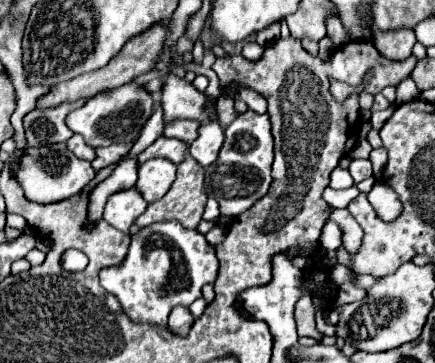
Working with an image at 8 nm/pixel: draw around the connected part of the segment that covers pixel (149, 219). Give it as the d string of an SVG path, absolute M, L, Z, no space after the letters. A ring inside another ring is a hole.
M188 154L186 160L182 160L178 164L178 174L176 174L176 180L174 184L170 186L170 190L158 200L158 202L152 202L148 204L146 212L136 220L136 224L140 228L144 226L150 226L152 222L180 222L184 228L190 228L190 230L196 230L200 220L202 220L202 214L204 214L204 208L206 208L206 192L204 192L204 168L200 164L196 164L196 160L192 160L192 156Z

